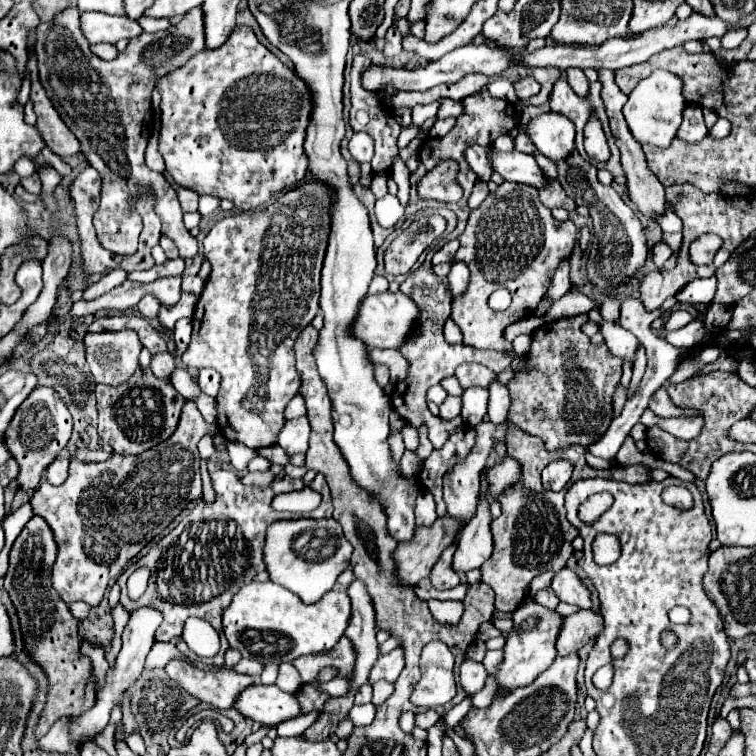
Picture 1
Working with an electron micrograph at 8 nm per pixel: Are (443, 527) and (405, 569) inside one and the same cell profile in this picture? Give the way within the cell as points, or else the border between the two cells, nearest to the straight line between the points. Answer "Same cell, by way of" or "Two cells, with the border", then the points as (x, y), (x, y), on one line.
Same cell, by way of (429, 551)

